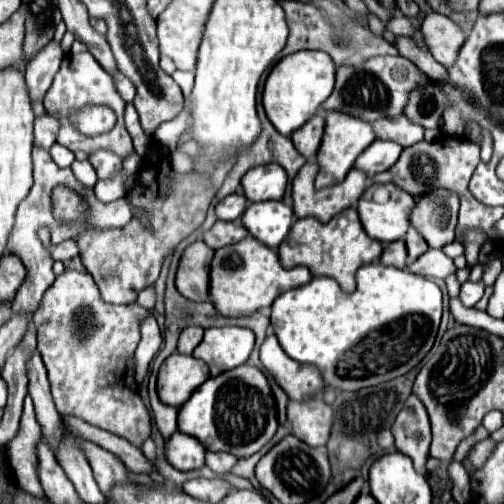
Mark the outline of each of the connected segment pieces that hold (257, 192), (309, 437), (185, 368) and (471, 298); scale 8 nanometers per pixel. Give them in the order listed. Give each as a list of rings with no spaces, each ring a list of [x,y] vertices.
[[[261,165],[245,173],[241,185],[249,203],[281,199],[287,187],[287,173],[279,165]]]
[[[321,399],[315,401],[289,401],[287,419],[291,423],[291,431],[303,443],[311,447],[327,445],[331,429],[333,429],[333,409]]]
[[[173,353],[163,361],[157,379],[157,393],[165,405],[181,407],[191,393],[209,379],[209,367],[193,355]]]
[[[467,281],[467,283],[463,283],[461,285],[461,303],[465,307],[473,307],[483,297],[483,289],[485,289],[485,285],[481,281],[477,281],[477,283]]]

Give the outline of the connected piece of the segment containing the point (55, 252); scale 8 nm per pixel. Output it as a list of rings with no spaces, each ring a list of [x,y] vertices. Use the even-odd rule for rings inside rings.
[[[69,239],[69,241],[63,241],[63,243],[59,243],[59,245],[49,245],[49,249],[51,249],[51,255],[55,257],[55,261],[67,261],[67,259],[71,259],[71,257],[75,257],[75,255],[79,255],[79,245],[77,245],[77,241],[75,239]]]

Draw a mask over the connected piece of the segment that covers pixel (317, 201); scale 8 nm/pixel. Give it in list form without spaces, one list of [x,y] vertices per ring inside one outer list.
[[[311,159],[311,161],[307,161],[307,163],[303,165],[303,169],[297,173],[297,177],[295,177],[295,181],[293,181],[293,209],[295,209],[295,215],[297,215],[297,217],[307,217],[307,215],[311,215],[311,217],[315,217],[315,219],[319,219],[319,221],[323,221],[323,223],[327,223],[327,221],[331,221],[335,215],[339,215],[343,209],[355,207],[357,201],[359,201],[359,197],[361,197],[363,191],[367,189],[367,175],[365,175],[363,171],[359,171],[359,169],[351,169],[351,171],[347,173],[345,181],[317,191],[315,185],[313,185],[313,181],[315,181],[315,177],[317,177],[317,171],[319,171],[319,165],[317,165],[317,161]]]

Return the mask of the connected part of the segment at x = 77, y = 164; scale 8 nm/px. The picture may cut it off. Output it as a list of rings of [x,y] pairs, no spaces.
[[[75,160],[71,169],[77,179],[86,187],[94,187],[97,182],[97,174],[88,160]]]

